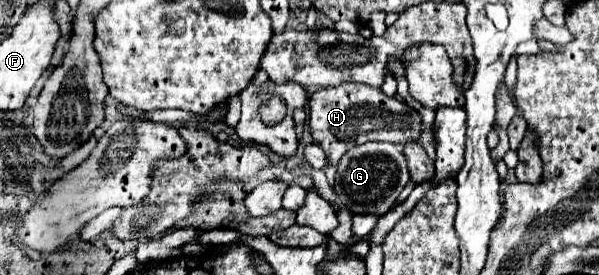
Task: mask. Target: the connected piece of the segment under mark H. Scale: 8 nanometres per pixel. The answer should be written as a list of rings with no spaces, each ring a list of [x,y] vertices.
[[[349,81],[337,87],[317,89],[309,97],[309,131],[315,143],[323,147],[327,165],[337,165],[351,147],[367,141],[387,141],[399,145],[417,141],[423,133],[423,121],[415,109],[387,97],[381,89]]]

